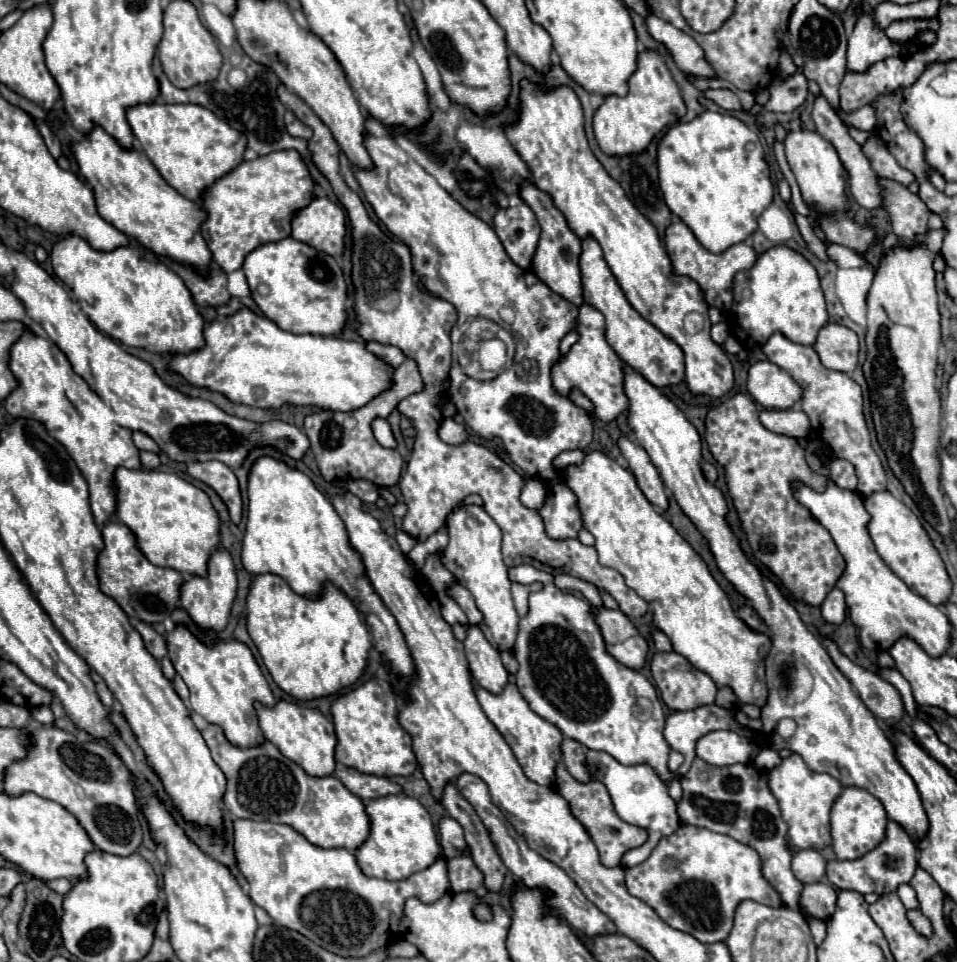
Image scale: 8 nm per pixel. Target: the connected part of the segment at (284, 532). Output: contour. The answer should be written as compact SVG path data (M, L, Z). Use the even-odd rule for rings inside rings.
M262 456L258 458L248 474L248 522L246 522L246 534L242 542L242 562L244 568L254 576L254 574L278 574L288 584L296 594L314 598L320 594L322 584L328 580L336 584L344 594L348 594L352 600L358 598L358 610L366 616L366 622L372 630L374 636L374 646L380 652L382 660L388 660L392 666L392 674L412 674L414 664L408 652L408 646L402 638L402 632L394 620L394 616L384 608L382 600L378 594L372 590L364 576L364 566L360 562L360 556L350 548L348 544L348 534L344 528L344 522L336 514L334 506L330 500L314 486L314 482L300 470L290 468L284 460L276 460L272 456Z

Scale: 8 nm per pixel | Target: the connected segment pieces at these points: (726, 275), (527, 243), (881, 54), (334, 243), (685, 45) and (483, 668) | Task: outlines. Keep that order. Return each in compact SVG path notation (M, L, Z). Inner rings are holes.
M674 222L670 228L666 228L664 234L664 246L672 260L672 272L678 276L688 276L698 282L698 286L704 292L704 300L708 306L722 308L722 312L728 312L732 306L732 280L738 270L746 270L756 262L756 252L746 246L744 242L738 242L724 250L722 254L708 252L692 234L692 230L684 222Z
M526 206L500 208L494 216L494 230L508 256L522 268L530 268L540 238L540 226L534 212Z
M862 14L848 40L848 70L866 72L870 64L888 56L900 56L900 44L888 40L884 32L876 28L872 14Z
M312 196L306 208L292 218L292 238L314 246L330 256L340 256L344 248L346 220L342 210L322 196Z
M650 14L646 18L646 26L648 26L648 32L654 40L662 42L676 66L688 74L688 76L700 76L700 78L716 78L714 76L714 68L710 68L710 62L706 60L706 54L702 52L702 48L698 48L698 44L688 36L684 34L682 30L674 28L672 24L656 18L654 14Z
M470 626L464 638L464 652L470 662L470 672L478 684L490 692L502 692L508 682L508 672L502 666L500 652L490 646L478 626Z

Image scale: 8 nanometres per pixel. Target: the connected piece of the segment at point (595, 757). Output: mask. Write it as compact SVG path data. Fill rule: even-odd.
M588 750L586 758L588 758L590 776L600 780L608 788L614 810L618 812L618 816L622 820L626 820L628 824L638 824L638 826L648 830L648 834L650 834L648 840L640 848L632 848L622 856L622 866L624 868L642 864L650 856L650 852L656 848L656 844L660 842L662 836L674 834L678 830L680 820L678 820L678 814L676 814L676 800L668 794L666 782L648 764L626 766L626 764L620 764L608 752L600 752L600 750Z

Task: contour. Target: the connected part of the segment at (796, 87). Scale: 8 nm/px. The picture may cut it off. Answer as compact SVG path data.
M796 72L788 80L774 80L770 86L772 98L766 104L766 110L772 112L792 112L804 104L808 94L808 80L804 74Z

